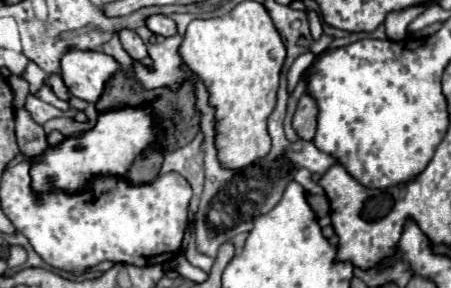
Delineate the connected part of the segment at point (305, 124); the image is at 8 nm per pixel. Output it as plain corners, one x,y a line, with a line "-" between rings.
304,93
300,97
298,109
296,109
294,119
292,119
292,127
300,139
312,141
314,131
316,131
316,115
318,115
318,109
316,109
314,99
308,93

